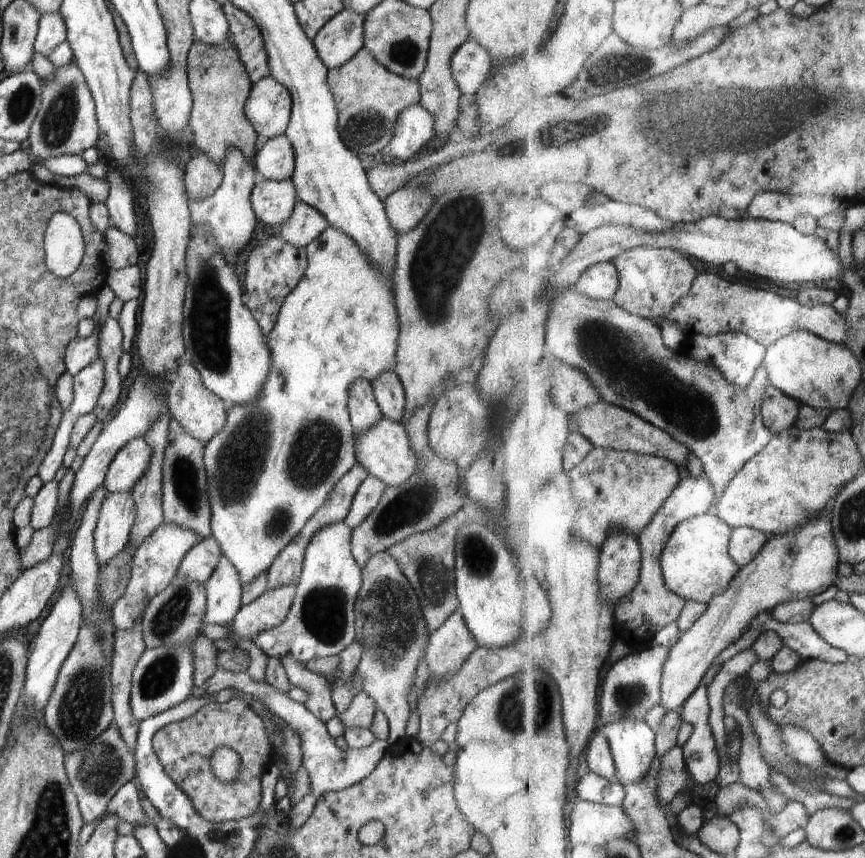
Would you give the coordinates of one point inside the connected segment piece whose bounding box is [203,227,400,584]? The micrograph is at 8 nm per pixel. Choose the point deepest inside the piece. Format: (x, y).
(271, 467)

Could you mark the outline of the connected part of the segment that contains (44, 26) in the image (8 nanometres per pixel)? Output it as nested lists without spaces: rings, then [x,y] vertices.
[[[60,12],[42,14],[37,24],[34,50],[42,56],[50,56],[56,46],[67,40],[67,30]]]

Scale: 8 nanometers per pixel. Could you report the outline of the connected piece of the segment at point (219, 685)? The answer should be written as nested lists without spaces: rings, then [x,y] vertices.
[[[217,670],[214,676],[206,680],[202,686],[194,686],[188,700],[192,696],[206,696],[208,693],[214,694],[224,688],[234,688],[238,692],[244,692],[248,696],[252,696],[254,700],[260,703],[264,702],[268,706],[268,710],[273,716],[282,718],[294,732],[298,732],[300,736],[300,748],[302,748],[301,766],[306,768],[311,782],[311,792],[315,798],[320,798],[322,794],[328,794],[332,791],[340,791],[354,786],[357,782],[364,780],[382,760],[389,744],[387,741],[376,739],[370,746],[363,749],[340,750],[336,746],[335,739],[330,736],[326,725],[317,720],[305,705],[294,702],[288,695],[280,694],[271,685],[265,682],[256,682],[254,678],[250,678],[246,671],[244,672],[228,672],[227,670]]]

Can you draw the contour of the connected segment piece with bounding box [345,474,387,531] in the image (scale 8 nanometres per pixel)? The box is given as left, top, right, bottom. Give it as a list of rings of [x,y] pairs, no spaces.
[[[368,474],[359,484],[345,518],[351,531],[353,528],[358,528],[358,525],[366,520],[366,516],[370,516],[370,512],[374,512],[374,508],[378,508],[378,502],[386,487],[382,480],[374,478],[372,474]]]

